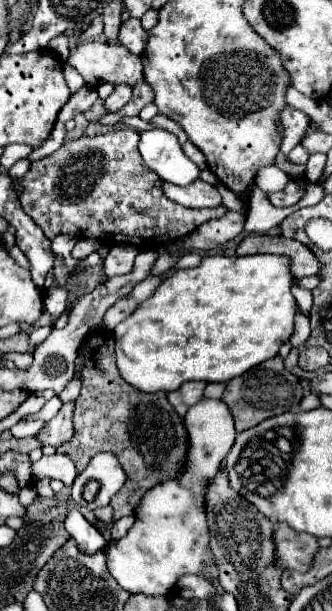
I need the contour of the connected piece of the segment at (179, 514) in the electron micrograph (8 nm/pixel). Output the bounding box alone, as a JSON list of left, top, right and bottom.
[105,399,237,595]

